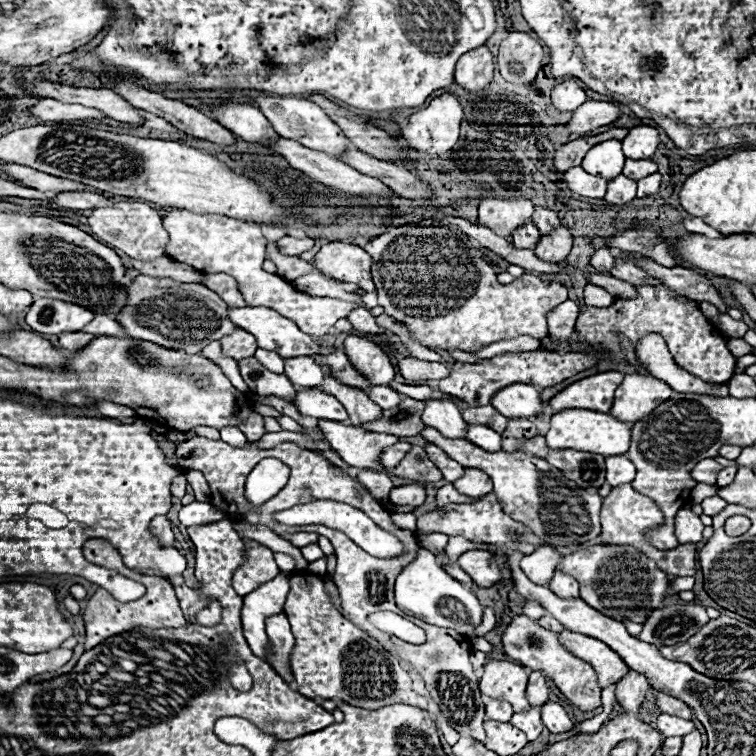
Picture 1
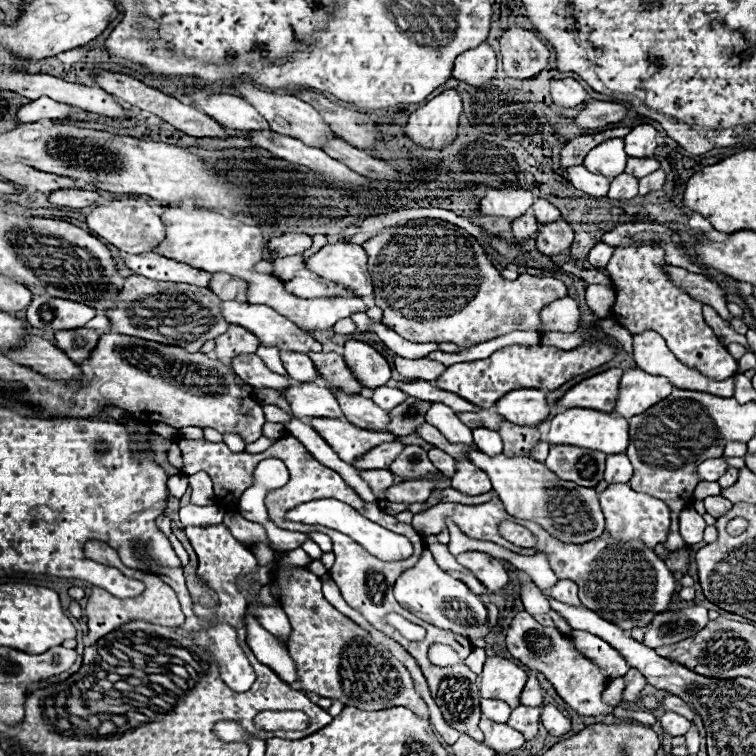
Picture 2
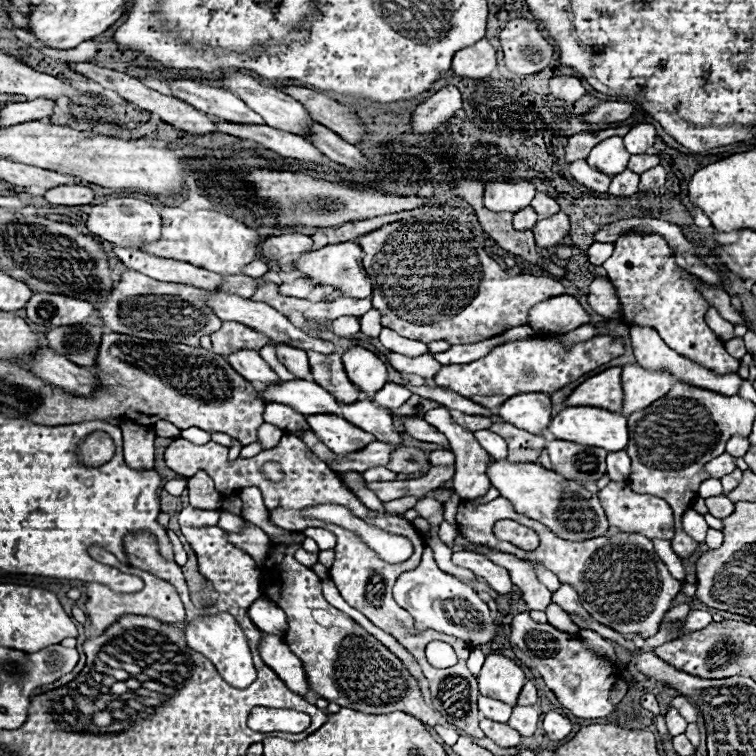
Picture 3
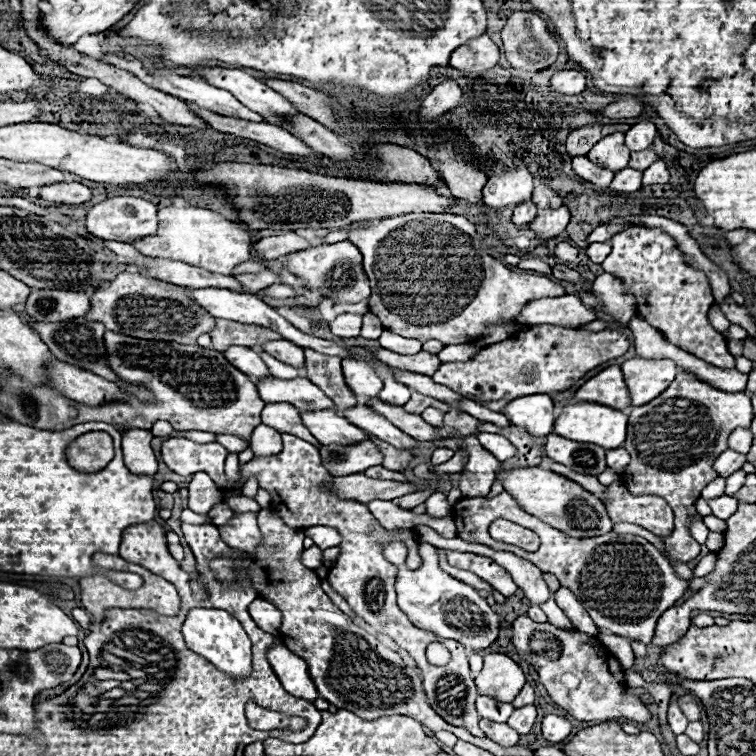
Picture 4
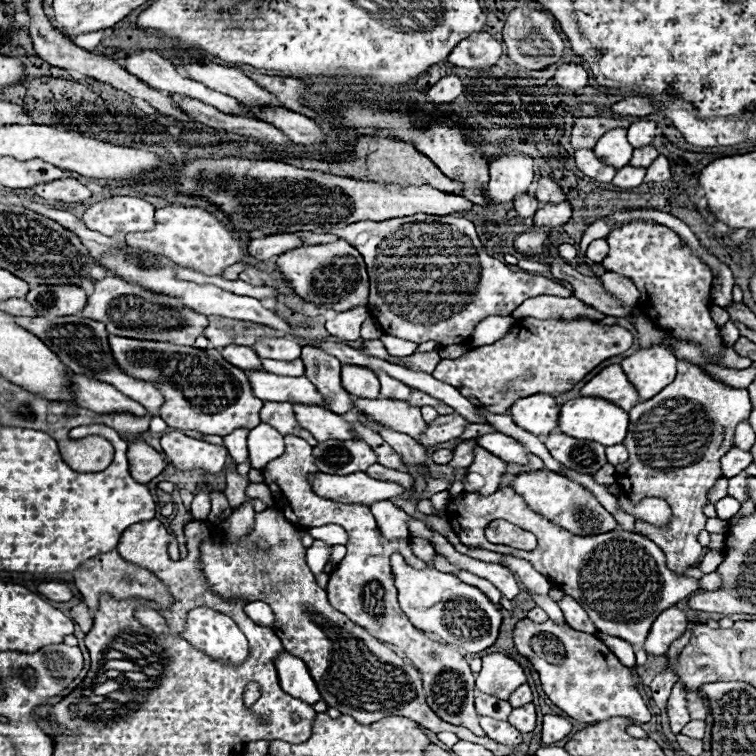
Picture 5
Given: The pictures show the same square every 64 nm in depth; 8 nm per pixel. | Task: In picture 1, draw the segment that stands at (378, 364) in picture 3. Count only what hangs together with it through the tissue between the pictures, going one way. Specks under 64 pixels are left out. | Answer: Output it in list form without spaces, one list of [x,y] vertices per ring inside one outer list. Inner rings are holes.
[[[348,336],[344,340],[344,352],[354,364],[354,368],[358,368],[362,376],[368,376],[372,386],[388,384],[394,380],[394,366],[390,358],[374,342],[368,342],[358,336]]]

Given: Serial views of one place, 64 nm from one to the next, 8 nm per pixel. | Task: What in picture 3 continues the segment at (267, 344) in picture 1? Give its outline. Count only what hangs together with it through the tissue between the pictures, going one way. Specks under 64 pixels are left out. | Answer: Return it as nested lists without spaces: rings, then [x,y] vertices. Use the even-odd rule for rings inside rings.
[[[208,290],[208,298],[206,304],[214,310],[214,314],[220,320],[230,320],[230,322],[240,322],[244,326],[250,326],[262,334],[266,334],[272,342],[282,342],[282,344],[290,344],[294,348],[302,348],[302,350],[314,350],[320,354],[332,354],[336,352],[328,342],[320,340],[320,338],[312,338],[308,334],[304,334],[302,330],[298,330],[286,316],[282,316],[280,312],[276,312],[272,306],[264,304],[264,302],[256,302],[252,298],[242,298],[238,294],[228,294],[228,292],[218,292],[218,290]]]

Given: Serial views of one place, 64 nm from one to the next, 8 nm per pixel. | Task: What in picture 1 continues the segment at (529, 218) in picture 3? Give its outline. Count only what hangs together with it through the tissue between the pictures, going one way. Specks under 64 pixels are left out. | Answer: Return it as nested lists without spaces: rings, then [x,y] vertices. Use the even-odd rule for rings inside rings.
[[[530,220],[530,222],[526,222],[514,230],[512,244],[516,248],[534,248],[538,242],[538,236],[540,236],[540,232],[538,232],[538,228],[534,228],[534,224]]]

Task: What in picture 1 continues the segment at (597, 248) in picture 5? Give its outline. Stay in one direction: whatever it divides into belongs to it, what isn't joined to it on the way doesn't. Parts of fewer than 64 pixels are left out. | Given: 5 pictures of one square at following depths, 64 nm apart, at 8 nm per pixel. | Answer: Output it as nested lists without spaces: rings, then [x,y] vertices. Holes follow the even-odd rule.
[[[598,248],[590,258],[590,266],[594,266],[598,272],[610,272],[612,264],[614,256],[610,254],[610,248]]]

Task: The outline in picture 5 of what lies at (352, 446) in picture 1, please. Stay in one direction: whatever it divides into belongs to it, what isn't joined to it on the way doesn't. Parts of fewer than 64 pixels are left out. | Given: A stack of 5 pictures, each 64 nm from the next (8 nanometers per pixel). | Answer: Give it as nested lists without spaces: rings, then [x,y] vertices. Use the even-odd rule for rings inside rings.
[[[294,404],[294,416],[298,426],[308,430],[318,442],[330,440],[330,438],[338,438],[338,440],[354,438],[350,422],[346,422],[338,414],[332,414],[330,410],[324,410],[320,406]]]

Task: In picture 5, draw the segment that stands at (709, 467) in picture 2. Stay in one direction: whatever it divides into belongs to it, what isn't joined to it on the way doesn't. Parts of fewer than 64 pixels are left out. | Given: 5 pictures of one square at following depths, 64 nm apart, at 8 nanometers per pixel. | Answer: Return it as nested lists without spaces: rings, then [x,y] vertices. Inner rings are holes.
[[[730,448],[730,450],[722,456],[722,460],[720,460],[720,464],[722,464],[722,476],[732,478],[732,476],[736,476],[738,472],[746,470],[752,462],[754,462],[754,458],[752,458],[752,454],[750,454],[748,450]]]

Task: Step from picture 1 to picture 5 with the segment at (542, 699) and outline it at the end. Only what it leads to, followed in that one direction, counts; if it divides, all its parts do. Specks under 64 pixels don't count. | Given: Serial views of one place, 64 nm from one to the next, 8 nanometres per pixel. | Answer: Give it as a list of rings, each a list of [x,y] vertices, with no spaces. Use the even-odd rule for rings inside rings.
[[[522,684],[520,688],[516,688],[516,690],[510,694],[508,702],[512,704],[512,708],[518,708],[518,706],[522,706],[522,704],[526,704],[526,702],[532,702],[532,690],[530,690],[530,686],[528,686],[528,684]]]

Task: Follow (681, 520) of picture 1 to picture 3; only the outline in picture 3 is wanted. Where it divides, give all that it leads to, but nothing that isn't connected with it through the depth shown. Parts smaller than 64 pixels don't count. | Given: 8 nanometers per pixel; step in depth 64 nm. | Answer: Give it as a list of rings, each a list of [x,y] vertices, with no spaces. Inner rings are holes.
[[[688,510],[684,514],[684,530],[688,536],[692,536],[696,542],[704,542],[706,532],[708,532],[708,524],[704,522],[704,516],[698,514],[696,510]]]

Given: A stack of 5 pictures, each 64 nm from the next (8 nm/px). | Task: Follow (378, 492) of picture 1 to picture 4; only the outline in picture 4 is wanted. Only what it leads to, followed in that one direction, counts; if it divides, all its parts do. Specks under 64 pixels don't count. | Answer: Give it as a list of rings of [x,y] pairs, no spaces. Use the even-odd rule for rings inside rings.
[[[382,466],[368,468],[364,474],[366,474],[366,476],[370,476],[370,478],[378,478],[378,480],[398,480],[398,482],[408,482],[408,478],[406,478],[402,472],[386,470],[386,468],[382,468]]]

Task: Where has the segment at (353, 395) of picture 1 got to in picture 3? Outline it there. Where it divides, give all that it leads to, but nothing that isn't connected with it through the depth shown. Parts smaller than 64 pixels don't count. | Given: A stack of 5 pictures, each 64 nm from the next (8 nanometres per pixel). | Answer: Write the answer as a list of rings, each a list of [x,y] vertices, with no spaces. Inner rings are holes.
[[[362,400],[362,402],[354,402],[354,404],[342,404],[340,410],[348,422],[374,434],[380,442],[388,442],[392,446],[404,446],[402,434],[394,428],[392,416],[386,414],[384,408],[372,404],[370,400]]]

